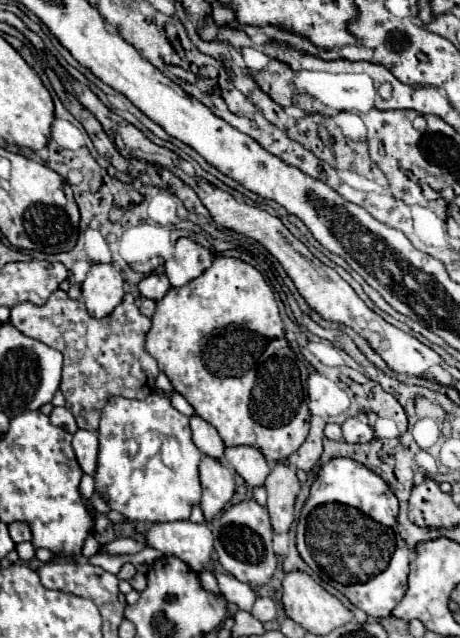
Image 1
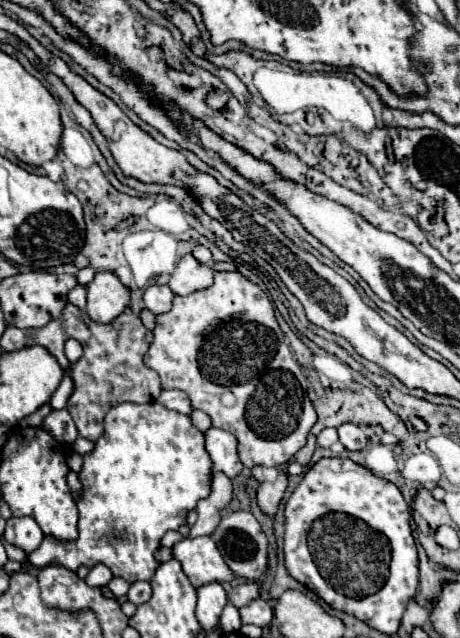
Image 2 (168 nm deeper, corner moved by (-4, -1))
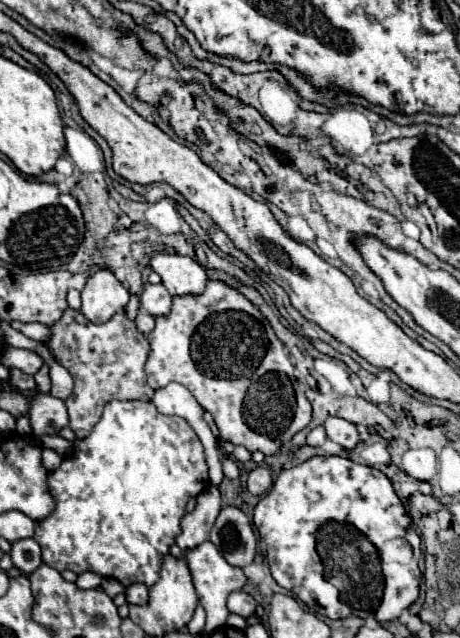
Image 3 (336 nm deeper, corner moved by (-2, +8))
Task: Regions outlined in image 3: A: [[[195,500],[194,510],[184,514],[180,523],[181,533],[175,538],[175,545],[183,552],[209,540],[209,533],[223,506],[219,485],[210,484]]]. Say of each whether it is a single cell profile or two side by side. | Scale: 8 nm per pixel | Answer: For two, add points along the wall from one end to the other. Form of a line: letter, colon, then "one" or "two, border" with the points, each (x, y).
A: one

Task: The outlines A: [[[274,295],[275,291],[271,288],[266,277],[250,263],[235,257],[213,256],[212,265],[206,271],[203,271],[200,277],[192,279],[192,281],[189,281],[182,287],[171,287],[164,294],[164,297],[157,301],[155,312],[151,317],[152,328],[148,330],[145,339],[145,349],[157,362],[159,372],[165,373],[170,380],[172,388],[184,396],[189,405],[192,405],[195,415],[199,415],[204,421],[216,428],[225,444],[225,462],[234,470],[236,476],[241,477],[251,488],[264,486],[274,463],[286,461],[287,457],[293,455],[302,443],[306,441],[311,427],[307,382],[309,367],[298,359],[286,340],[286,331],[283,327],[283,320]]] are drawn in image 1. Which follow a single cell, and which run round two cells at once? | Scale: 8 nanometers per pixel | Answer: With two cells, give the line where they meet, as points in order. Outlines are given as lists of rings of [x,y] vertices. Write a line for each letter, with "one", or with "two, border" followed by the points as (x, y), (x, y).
A: two, border (225, 446), (250, 444), (255, 446), (273, 463)

